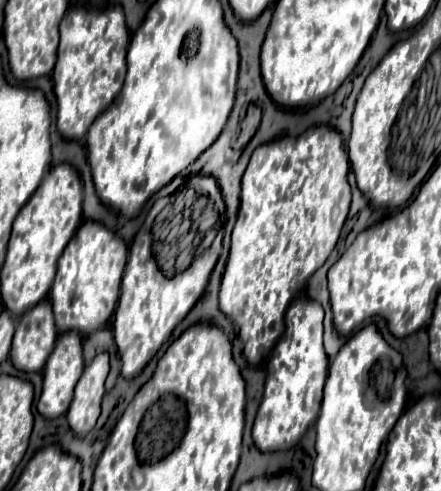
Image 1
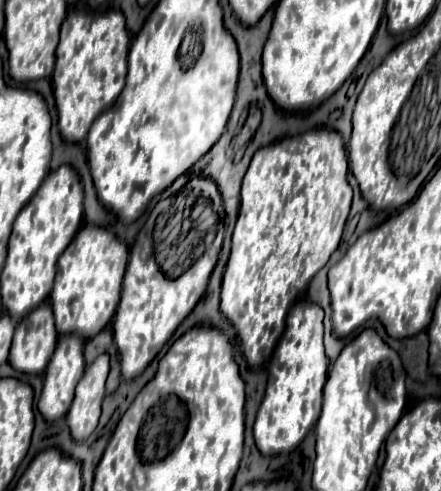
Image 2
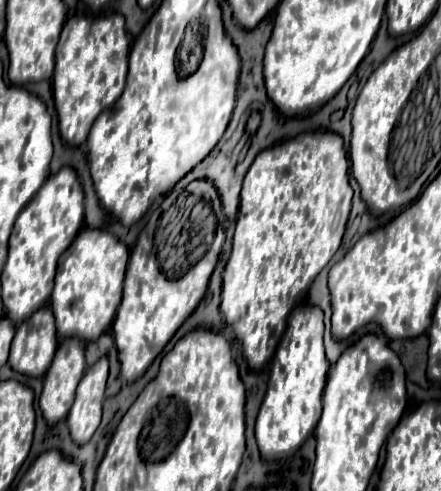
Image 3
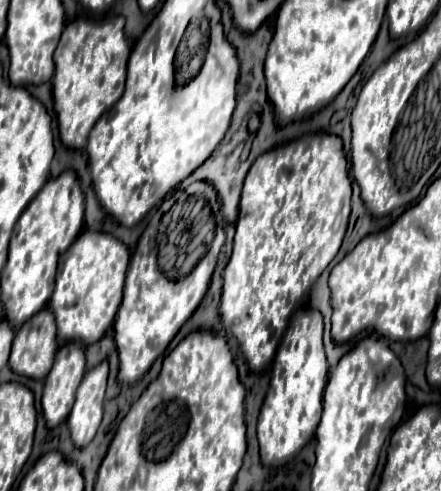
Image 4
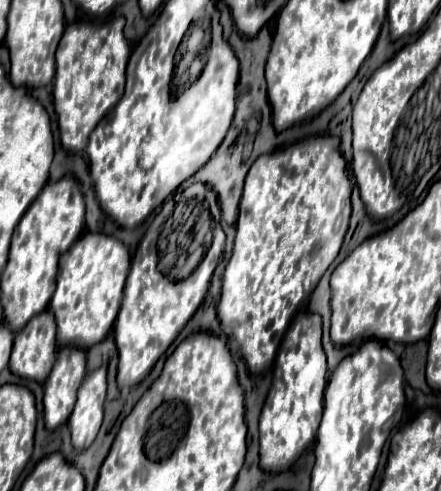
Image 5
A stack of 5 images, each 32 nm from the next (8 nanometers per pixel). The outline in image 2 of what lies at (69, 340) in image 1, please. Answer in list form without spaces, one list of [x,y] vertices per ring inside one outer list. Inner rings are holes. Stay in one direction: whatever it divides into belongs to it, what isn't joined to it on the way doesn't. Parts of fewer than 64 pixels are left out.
[[[80,336],[58,338],[56,352],[44,372],[44,390],[38,400],[38,410],[48,422],[66,416],[74,400],[74,388],[84,374],[82,348],[84,340]]]

